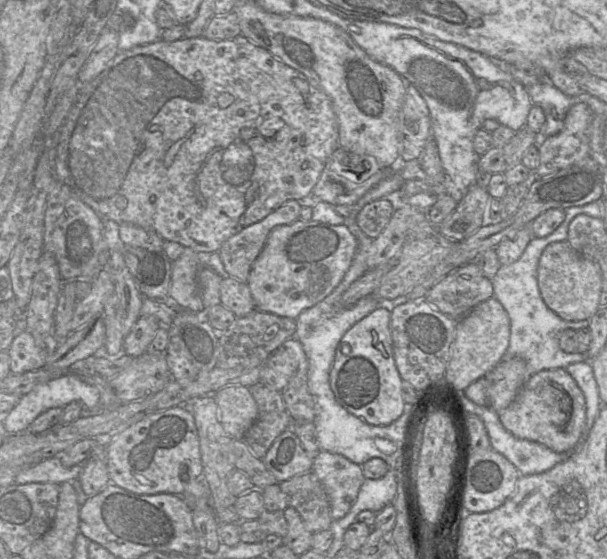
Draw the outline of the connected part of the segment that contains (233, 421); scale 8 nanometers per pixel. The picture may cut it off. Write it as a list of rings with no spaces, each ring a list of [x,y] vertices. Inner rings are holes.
[[[226,386],[214,395],[218,405],[220,422],[224,430],[235,440],[244,440],[245,434],[255,422],[258,408],[249,387]]]

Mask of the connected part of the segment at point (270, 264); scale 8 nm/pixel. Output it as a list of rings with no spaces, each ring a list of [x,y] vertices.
[[[297,219],[291,224],[274,227],[248,278],[256,309],[296,319],[303,310],[324,300],[338,286],[357,247],[357,239],[345,223],[333,225]]]

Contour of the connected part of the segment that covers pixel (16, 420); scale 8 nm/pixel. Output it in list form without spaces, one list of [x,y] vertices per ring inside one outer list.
[[[74,373],[64,374],[56,379],[36,385],[32,391],[21,396],[18,403],[6,413],[4,418],[4,427],[7,434],[17,434],[28,429],[30,424],[43,412],[55,407],[65,407],[70,402],[79,401],[84,406],[82,416],[96,414],[100,408],[99,389],[83,381]]]

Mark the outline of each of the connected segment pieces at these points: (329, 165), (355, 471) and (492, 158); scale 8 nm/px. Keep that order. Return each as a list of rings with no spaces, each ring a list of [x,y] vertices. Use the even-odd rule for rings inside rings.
[[[341,147],[336,148],[327,160],[310,198],[331,205],[352,206],[367,191],[394,172],[392,168],[380,168],[367,180],[359,181],[360,174],[368,169],[362,164],[352,162],[353,156],[360,155],[350,153]]]
[[[320,450],[314,458],[312,471],[328,496],[332,519],[343,518],[355,504],[365,480],[361,465],[340,454]]]
[[[527,126],[515,132],[512,139],[501,147],[492,147],[478,160],[479,173],[489,176],[504,173],[522,162],[526,151],[535,143],[537,134]]]

